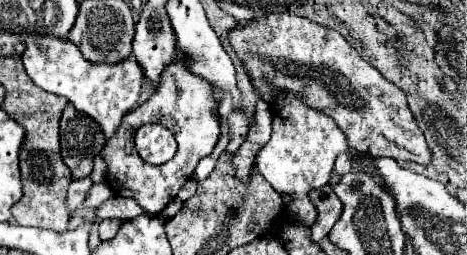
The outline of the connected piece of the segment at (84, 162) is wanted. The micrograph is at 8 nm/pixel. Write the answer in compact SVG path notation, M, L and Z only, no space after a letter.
M67 105L61 117L61 153L73 179L89 177L93 159L105 147L101 127L89 115Z

